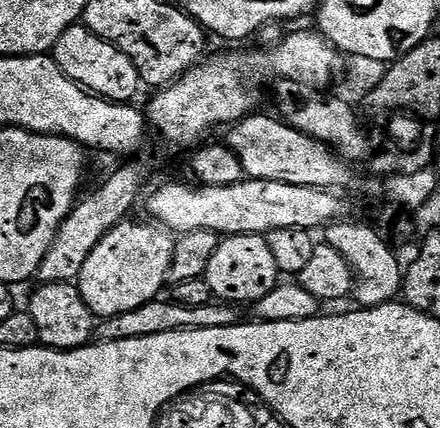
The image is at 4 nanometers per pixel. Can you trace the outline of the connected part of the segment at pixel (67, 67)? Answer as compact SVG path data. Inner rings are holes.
M83 23L74 24L66 31L62 31L58 43L50 50L50 56L75 85L82 86L89 93L121 103L132 103L137 100L135 97L142 88L138 67L134 67L132 60L122 55L118 47L94 35L94 31L90 31Z

